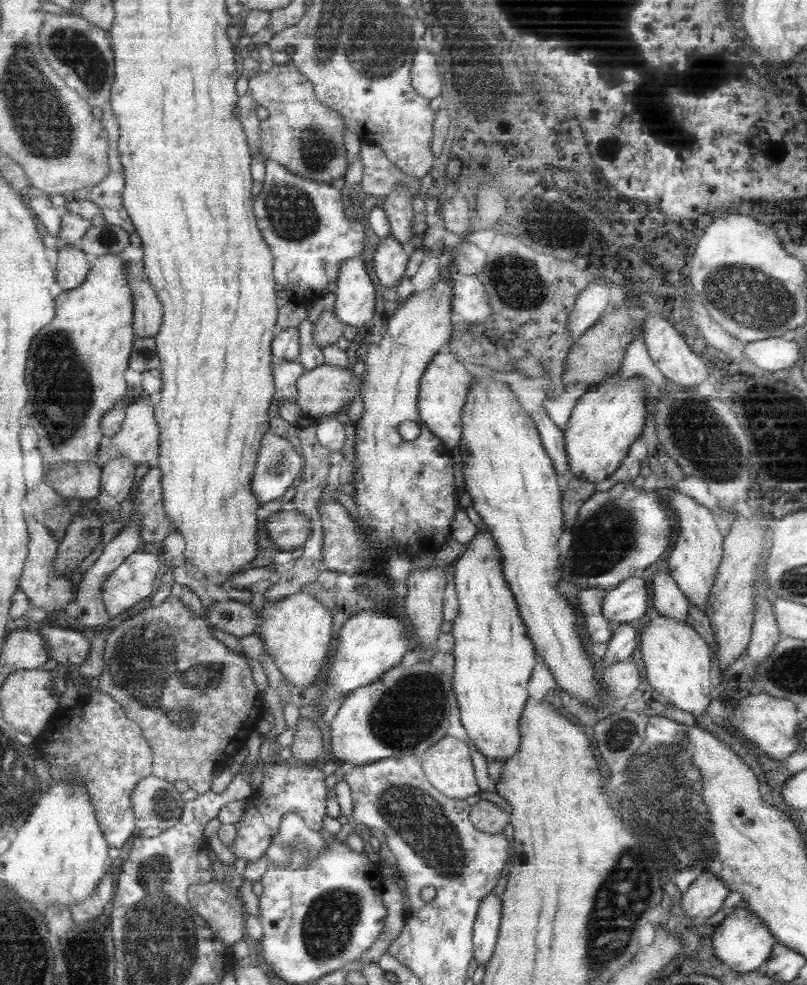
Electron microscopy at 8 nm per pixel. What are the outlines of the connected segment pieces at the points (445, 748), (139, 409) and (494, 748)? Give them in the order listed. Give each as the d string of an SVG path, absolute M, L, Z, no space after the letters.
M447 736L427 753L423 766L433 786L451 799L466 800L480 793L468 740Z
M142 398L140 402L128 408L122 436L112 437L111 447L103 448L102 467L112 458L131 458L137 466L161 463L161 430L158 423L157 406L151 398Z
M477 530L465 553L455 562L454 582L459 590L461 609L453 621L455 653L455 692L461 708L461 720L469 738L486 762L506 762L520 746L519 720L528 699L526 687L536 664L534 643L519 612L517 600L502 570L503 556L494 537L488 531Z

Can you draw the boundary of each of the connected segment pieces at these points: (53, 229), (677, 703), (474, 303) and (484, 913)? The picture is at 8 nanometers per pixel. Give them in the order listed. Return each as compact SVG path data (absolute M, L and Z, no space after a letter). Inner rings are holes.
M30 185L29 191L29 207L37 215L37 219L42 221L47 232L57 238L61 237L64 209L54 206L54 202L50 200L50 195L43 190Z
M652 614L650 622L644 626L642 632L640 632L640 659L642 670L646 674L646 680L648 684L652 685L655 688L655 691L658 694L661 694L663 697L666 697L669 702L676 708L682 709L683 711L697 715L702 711L713 709L716 706L714 696L709 694L711 687L710 673L713 665L713 652L710 650L709 644L692 628L686 621L676 620L675 618L660 616L658 614Z
M453 268L452 292L454 292L454 310L465 320L466 324L478 324L488 320L490 304L486 302L486 290L476 275L462 274Z
M493 893L482 901L474 927L474 944L476 945L474 960L477 966L486 964L495 949L501 923L501 902L502 898Z

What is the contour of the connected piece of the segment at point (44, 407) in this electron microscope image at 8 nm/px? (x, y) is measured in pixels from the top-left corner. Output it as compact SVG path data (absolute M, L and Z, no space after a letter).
M115 254L99 258L82 287L61 291L58 316L42 330L34 342L34 356L30 356L34 392L26 414L40 433L46 474L56 463L83 463L99 454L105 435L102 420L128 392L126 373L138 338L135 308L128 264Z

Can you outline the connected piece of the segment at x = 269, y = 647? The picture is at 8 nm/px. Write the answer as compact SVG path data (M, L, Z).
M302 591L291 594L278 602L265 602L263 609L257 612L250 604L236 600L218 601L207 612L212 626L244 638L259 634L264 647L287 679L300 688L313 688L314 682L322 674L324 666L332 662L334 646L335 614L313 594Z

